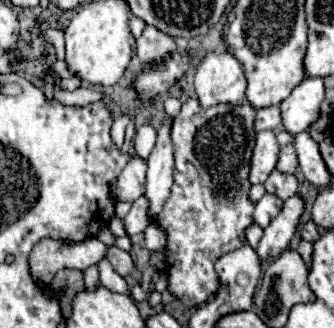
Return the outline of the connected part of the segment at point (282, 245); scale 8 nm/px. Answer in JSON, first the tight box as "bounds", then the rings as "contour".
{"bounds":[255,196,303,262],"contour":[[[291,196],[283,204],[283,210],[263,230],[263,236],[255,248],[261,262],[277,258],[289,246],[289,242],[297,230],[301,214],[303,214],[303,198]]]}

